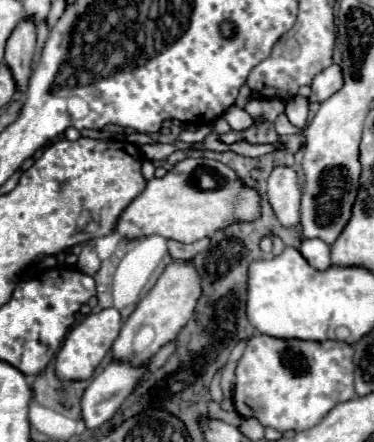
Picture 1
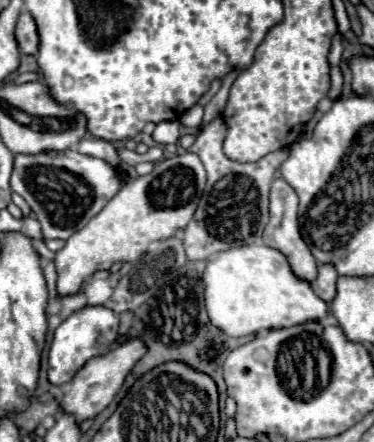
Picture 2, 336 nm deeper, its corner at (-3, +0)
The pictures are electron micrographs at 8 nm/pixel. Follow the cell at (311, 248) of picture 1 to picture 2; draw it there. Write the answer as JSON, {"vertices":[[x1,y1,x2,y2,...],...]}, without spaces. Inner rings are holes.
{"vertices":[[318,265,318,277,312,283,314,293,324,301,332,301,336,295,336,279,338,273,336,269,332,269,332,265]]}

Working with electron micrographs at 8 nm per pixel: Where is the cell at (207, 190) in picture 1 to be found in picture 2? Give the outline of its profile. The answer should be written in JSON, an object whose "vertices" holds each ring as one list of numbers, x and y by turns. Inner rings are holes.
{"vertices":[[184,153,160,161,152,173,138,177,120,189,116,197,80,231,76,231,66,245,56,253,58,281,56,289,60,297,76,295,82,281,96,271,106,271,114,263,136,261,146,253,148,245,160,239,172,237,178,229,184,229,192,219,200,191,206,185,206,171,198,155]]}

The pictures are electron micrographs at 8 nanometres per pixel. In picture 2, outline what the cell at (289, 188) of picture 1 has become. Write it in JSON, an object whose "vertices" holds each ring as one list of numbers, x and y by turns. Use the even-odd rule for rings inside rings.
{"vertices":[[276,179,272,183,272,189,270,189,270,221,264,229,262,239,268,247,274,247,288,257,290,267,298,277,302,277,306,281,316,279,318,263,312,257,312,253,308,253,308,245,304,243,304,239,300,235,300,227,298,227,298,197,296,197,296,191,284,179]]}

